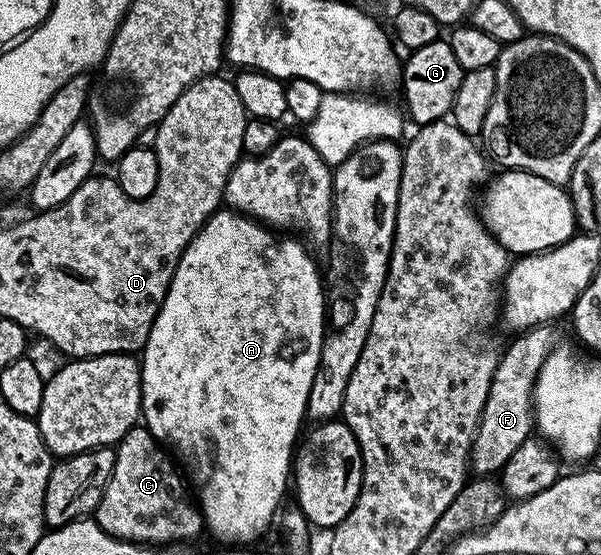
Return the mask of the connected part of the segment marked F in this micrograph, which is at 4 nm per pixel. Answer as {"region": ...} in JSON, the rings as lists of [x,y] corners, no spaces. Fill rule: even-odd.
{"region":[[[541,324],[517,333],[512,343],[503,347],[500,363],[492,377],[490,392],[486,396],[486,408],[482,408],[480,423],[476,429],[476,439],[472,441],[470,470],[476,476],[496,476],[504,465],[522,448],[526,439],[534,434],[534,407],[532,393],[536,387],[536,377],[558,338],[552,335],[553,327]]]}

